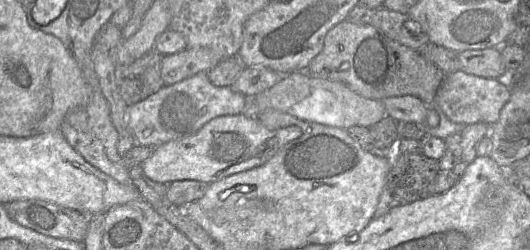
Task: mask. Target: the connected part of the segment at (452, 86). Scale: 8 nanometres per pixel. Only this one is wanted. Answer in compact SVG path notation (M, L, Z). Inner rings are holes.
M461 70L445 75L436 94L436 101L445 116L454 123L495 124L504 105L511 97L511 88L497 79L487 79L467 74Z

